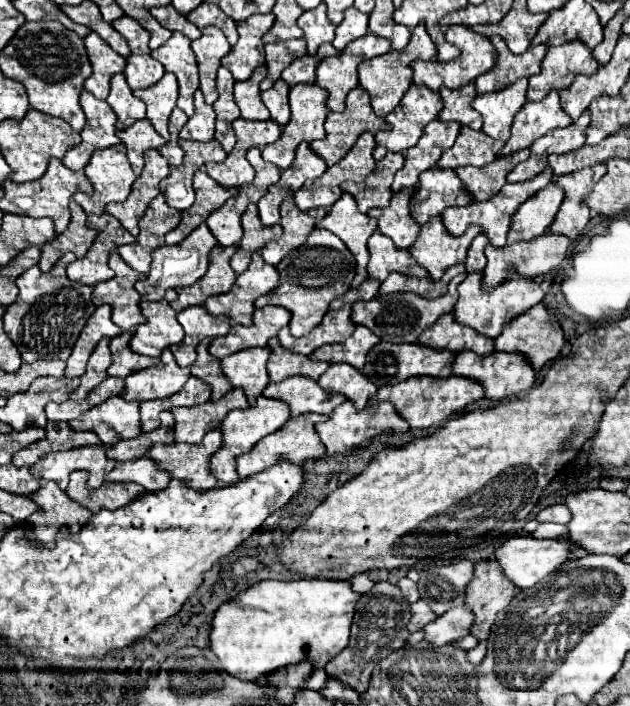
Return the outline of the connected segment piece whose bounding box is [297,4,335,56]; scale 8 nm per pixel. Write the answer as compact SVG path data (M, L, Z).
M321 4L315 10L303 12L301 18L297 20L299 28L305 32L305 40L307 40L307 50L309 54L317 54L317 48L323 42L333 42L335 38L335 24L331 24L331 20L327 18L327 6Z

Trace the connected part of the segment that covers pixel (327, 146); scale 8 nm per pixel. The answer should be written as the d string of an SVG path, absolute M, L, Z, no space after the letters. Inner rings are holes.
M361 86L353 88L349 94L347 94L347 106L343 112L329 112L327 116L327 122L325 122L325 130L327 130L327 136L323 140L315 140L311 142L311 148L325 160L331 164L337 164L351 148L353 144L357 142L357 138L363 134L363 132L377 132L377 130L387 130L389 124L385 122L385 118L377 116L371 108L371 100L369 100L369 94L367 90L363 90Z

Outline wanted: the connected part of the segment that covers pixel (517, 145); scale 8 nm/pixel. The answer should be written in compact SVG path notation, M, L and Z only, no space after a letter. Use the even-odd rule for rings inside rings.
M551 90L543 100L527 102L519 114L515 114L511 126L511 138L505 144L505 154L529 148L537 138L555 128L565 128L573 120L563 112L557 90Z

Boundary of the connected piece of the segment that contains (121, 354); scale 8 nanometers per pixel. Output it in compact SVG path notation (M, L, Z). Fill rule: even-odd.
M133 330L129 332L123 332L119 336L115 336L111 340L111 354L113 354L113 364L109 366L107 374L109 376L119 376L119 378L125 378L137 370L143 370L143 368L149 368L149 366L157 366L159 364L159 358L147 358L147 356L141 356L141 354L135 354L131 348L129 348L129 340L133 336Z

